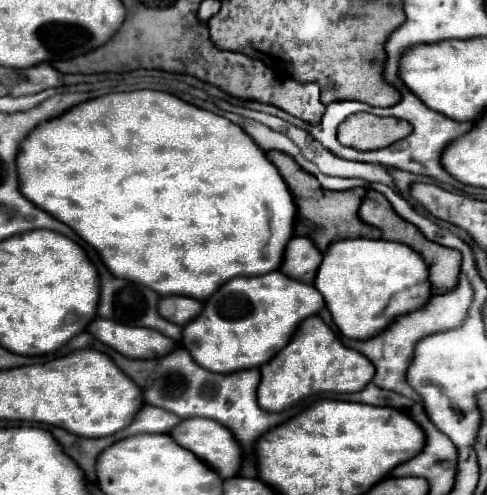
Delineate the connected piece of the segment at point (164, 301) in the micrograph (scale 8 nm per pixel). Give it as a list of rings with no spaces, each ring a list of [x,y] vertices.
[[[160,297],[158,313],[166,317],[166,321],[176,325],[186,325],[202,311],[202,301],[194,301],[192,297]]]

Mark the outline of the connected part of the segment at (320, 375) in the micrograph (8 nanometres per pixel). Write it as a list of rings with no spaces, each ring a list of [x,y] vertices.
[[[310,317],[298,325],[286,349],[278,351],[274,361],[268,361],[260,367],[260,375],[262,379],[258,385],[258,405],[276,413],[318,393],[362,391],[374,377],[374,365],[370,365],[362,353],[344,347],[320,317]]]

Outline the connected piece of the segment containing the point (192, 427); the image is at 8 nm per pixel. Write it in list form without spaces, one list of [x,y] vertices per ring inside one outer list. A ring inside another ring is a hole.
[[[190,417],[182,419],[182,425],[176,425],[168,435],[196,457],[202,457],[222,479],[238,475],[242,461],[240,445],[224,425],[204,417]]]

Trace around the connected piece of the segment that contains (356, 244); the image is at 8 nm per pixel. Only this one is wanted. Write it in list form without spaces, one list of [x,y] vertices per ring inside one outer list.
[[[340,239],[334,241],[322,259],[314,287],[326,297],[326,307],[342,335],[366,339],[380,333],[398,315],[422,307],[430,299],[428,269],[422,257],[402,245],[384,239]]]

